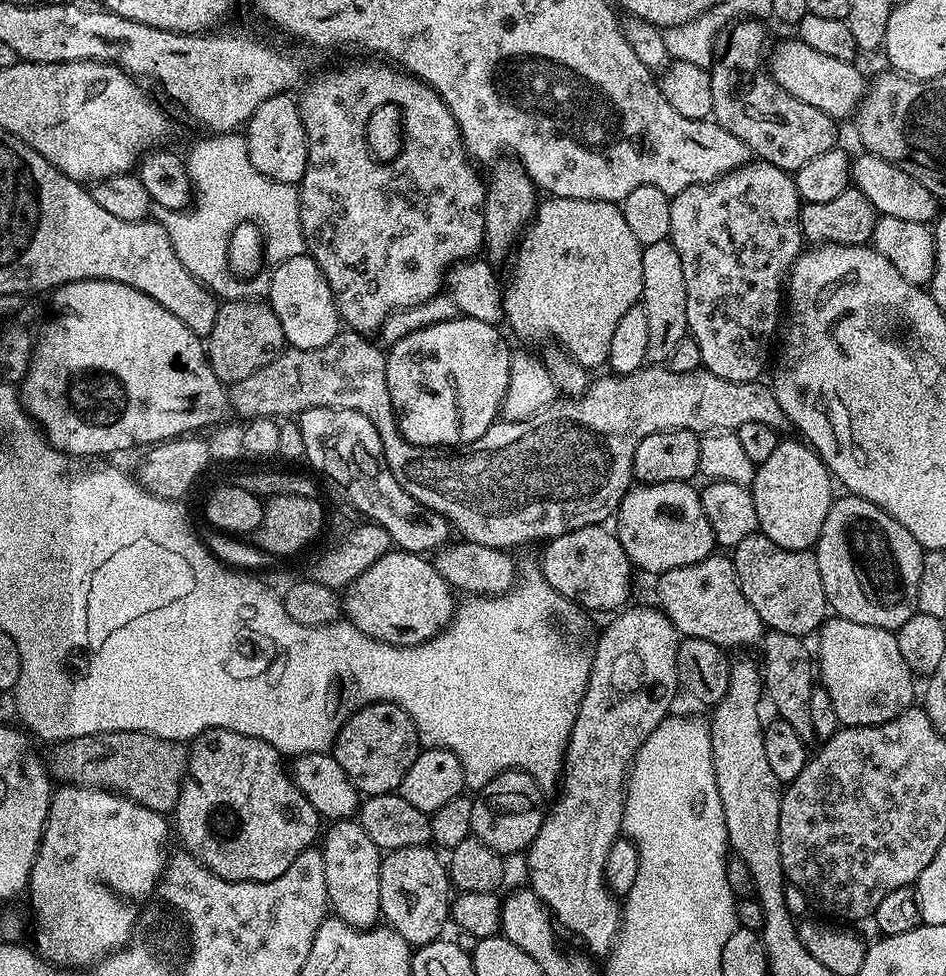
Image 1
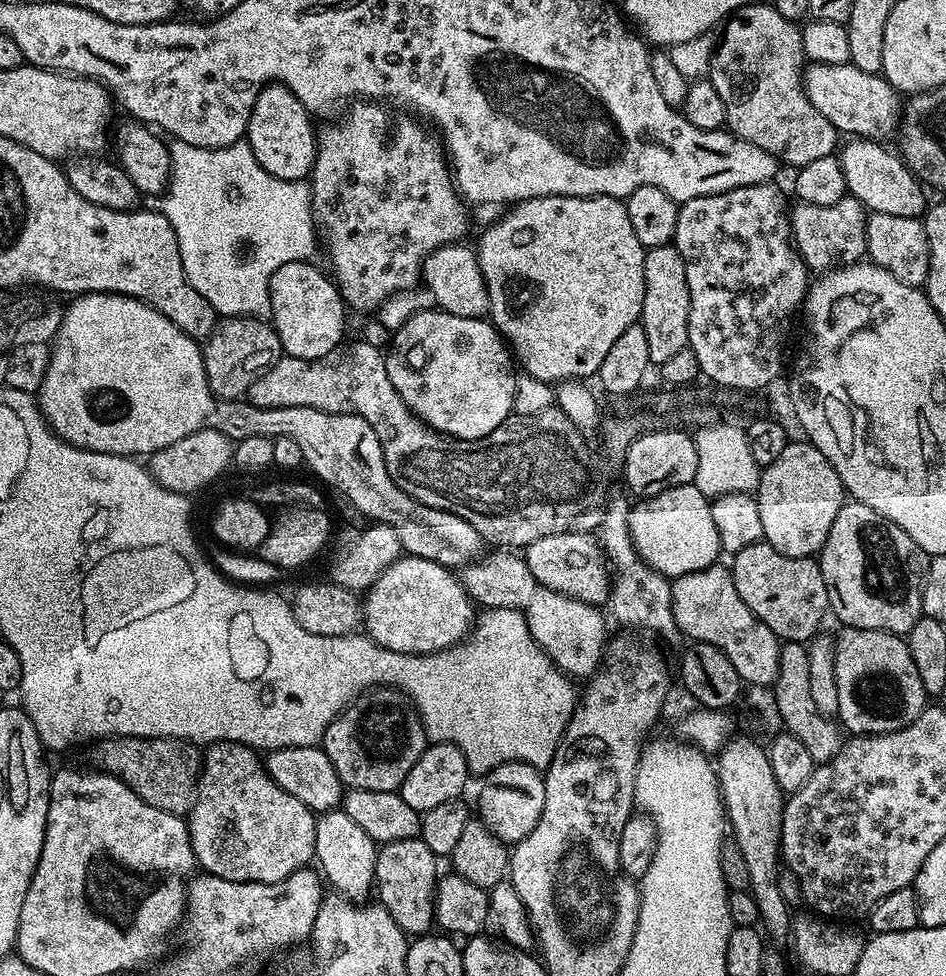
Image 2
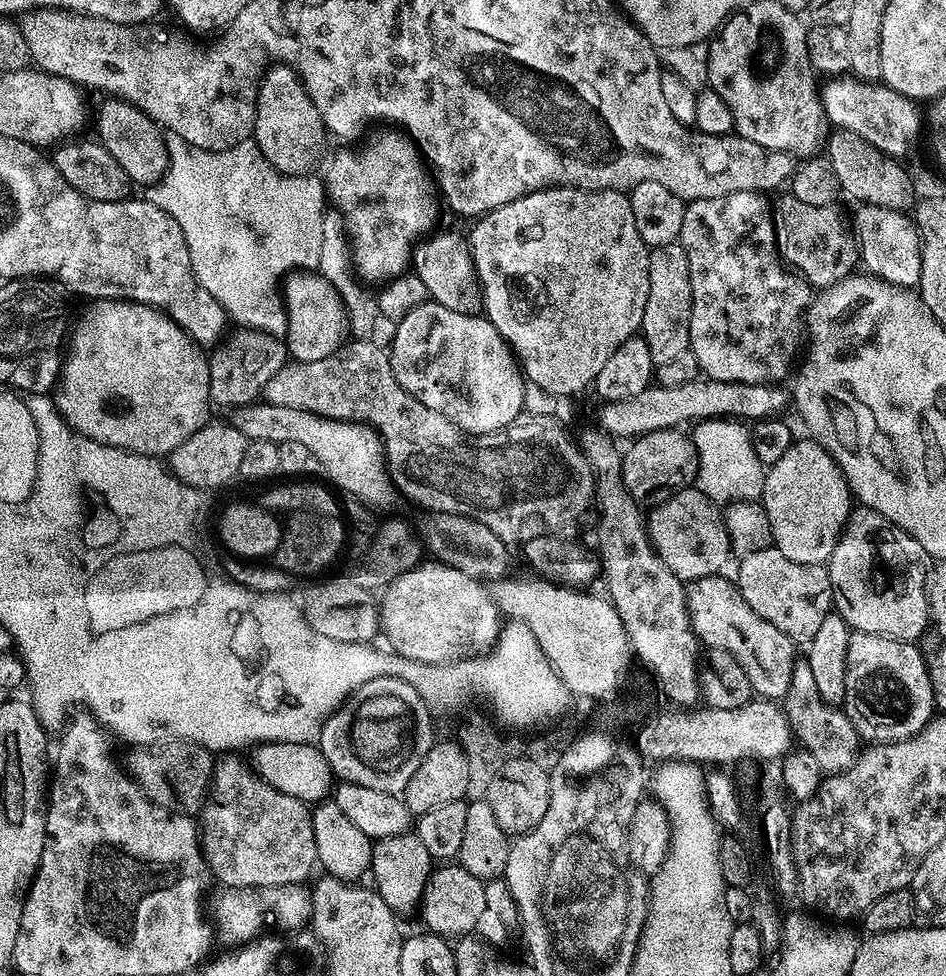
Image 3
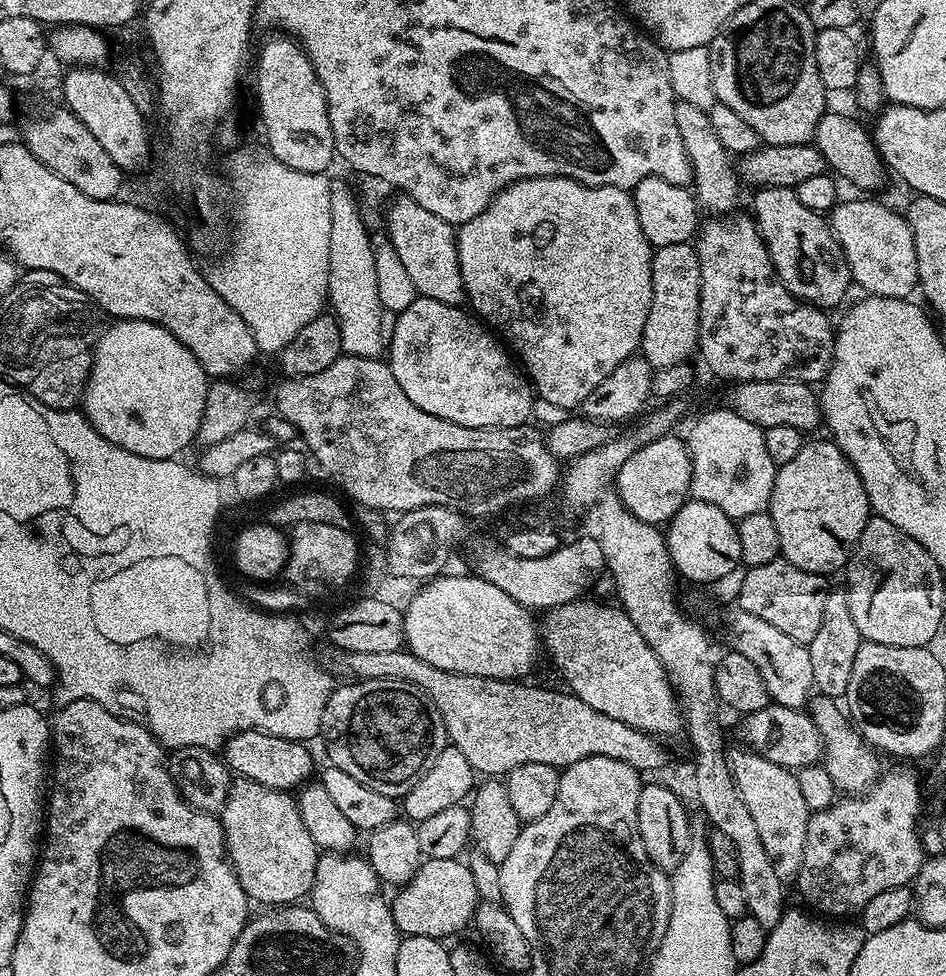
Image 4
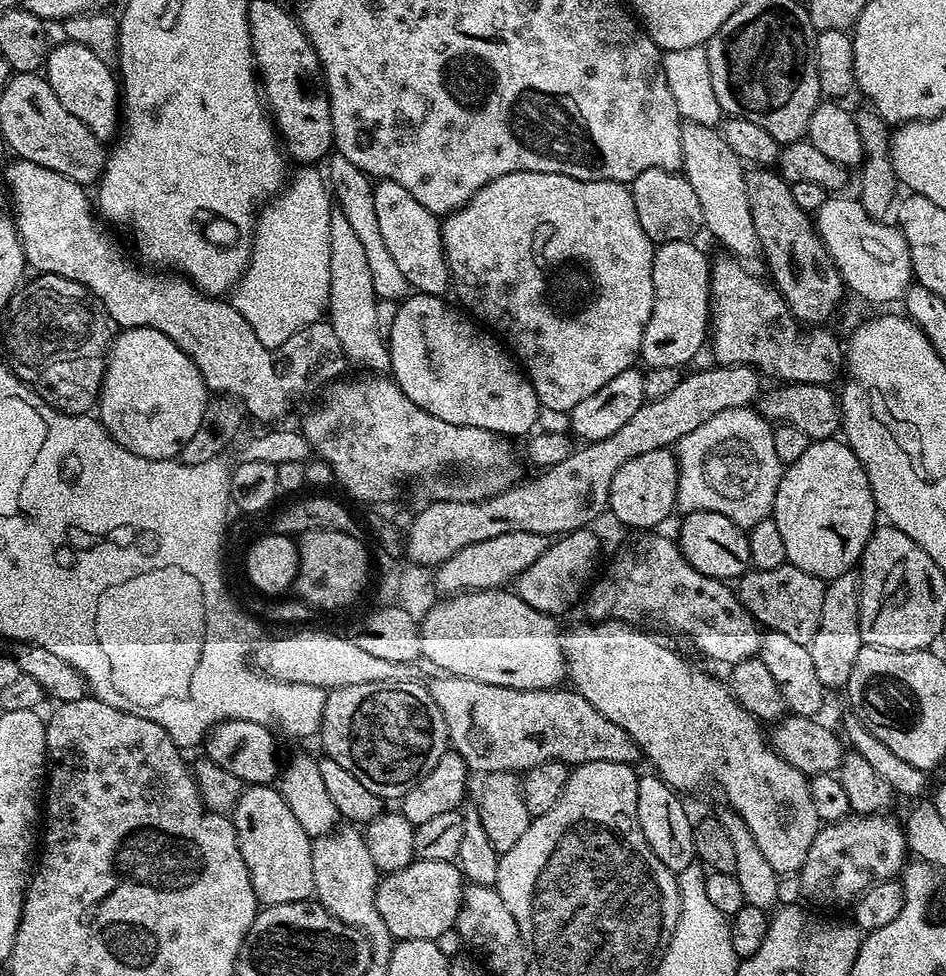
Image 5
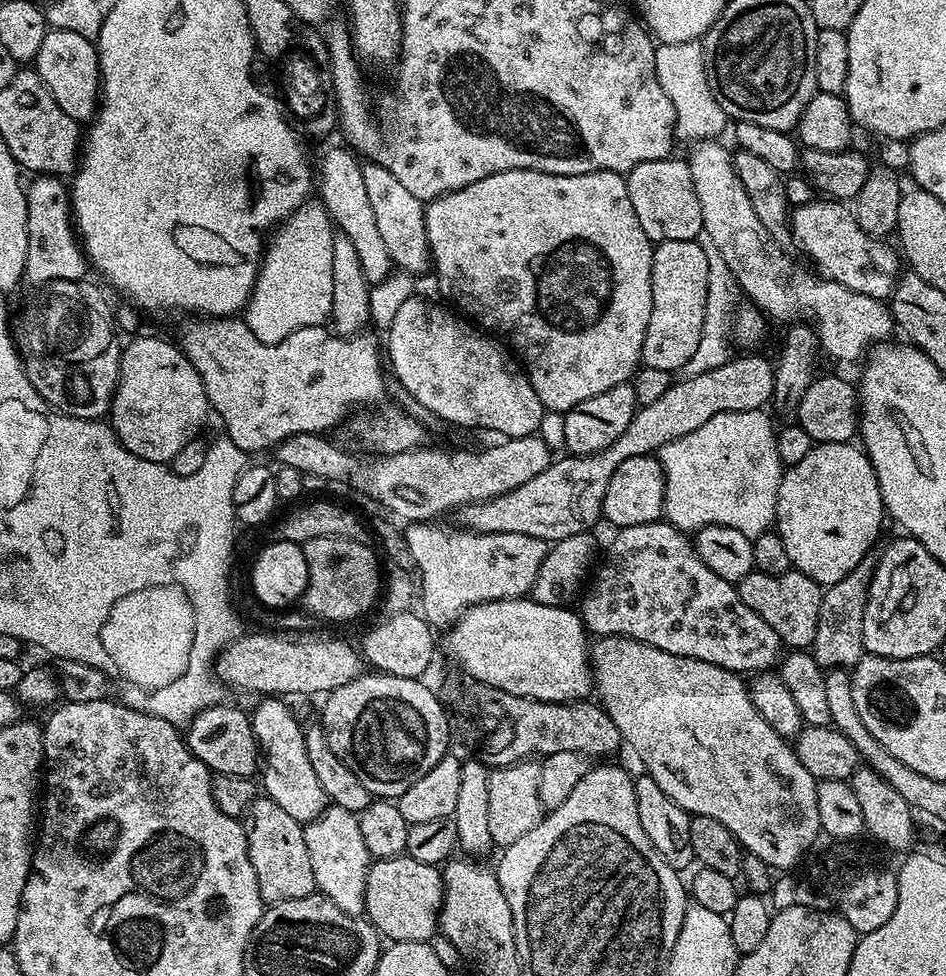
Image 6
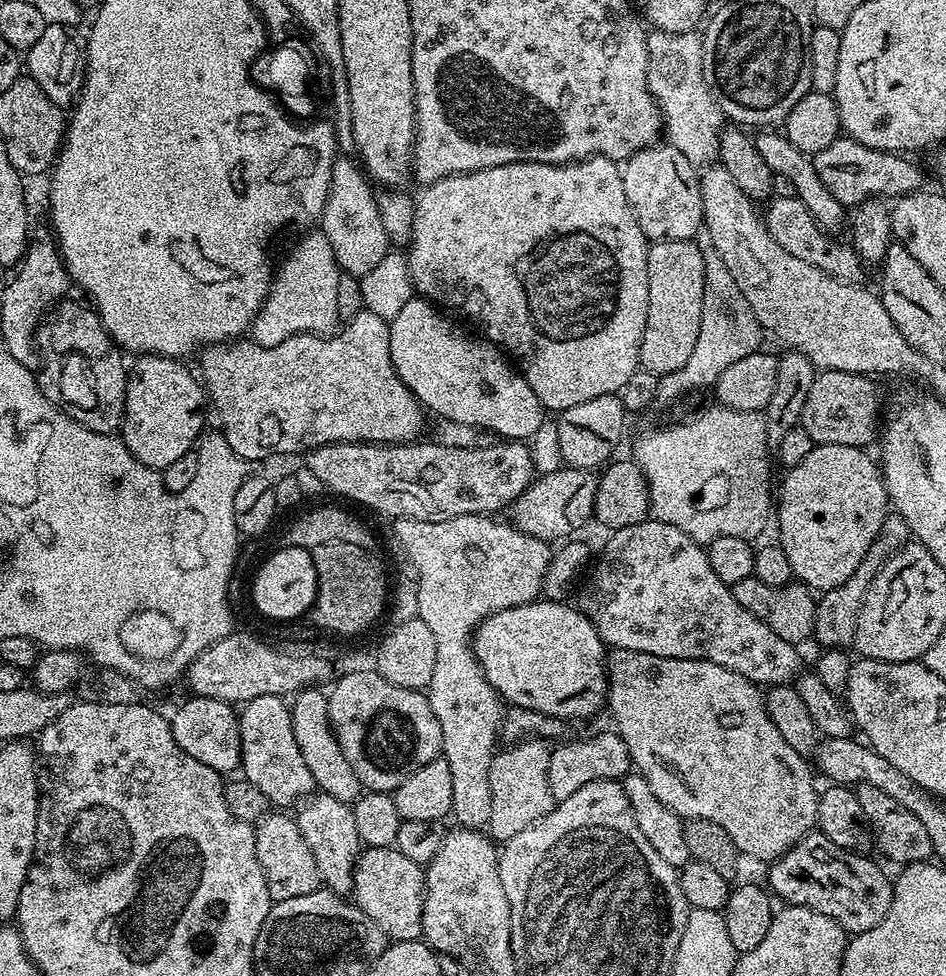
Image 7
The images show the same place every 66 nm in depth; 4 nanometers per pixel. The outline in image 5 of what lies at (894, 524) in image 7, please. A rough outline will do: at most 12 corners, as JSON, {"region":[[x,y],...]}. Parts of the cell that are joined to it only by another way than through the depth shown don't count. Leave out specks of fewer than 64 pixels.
{"region":[[860,577],[827,581],[807,645],[818,682],[843,689],[864,645]]}

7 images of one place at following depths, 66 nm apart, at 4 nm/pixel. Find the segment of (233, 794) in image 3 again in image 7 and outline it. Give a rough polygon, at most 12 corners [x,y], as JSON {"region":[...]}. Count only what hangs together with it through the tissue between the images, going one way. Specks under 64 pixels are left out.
{"region":[[269,811],[255,825],[273,902],[322,884],[295,819]]}

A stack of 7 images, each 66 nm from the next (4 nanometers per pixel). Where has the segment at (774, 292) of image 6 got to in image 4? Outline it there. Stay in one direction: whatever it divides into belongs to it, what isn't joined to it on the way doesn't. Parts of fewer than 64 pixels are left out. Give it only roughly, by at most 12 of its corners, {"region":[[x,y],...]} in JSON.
{"region":[[677,103],[674,122],[701,209],[728,214],[738,172],[708,112]]}

